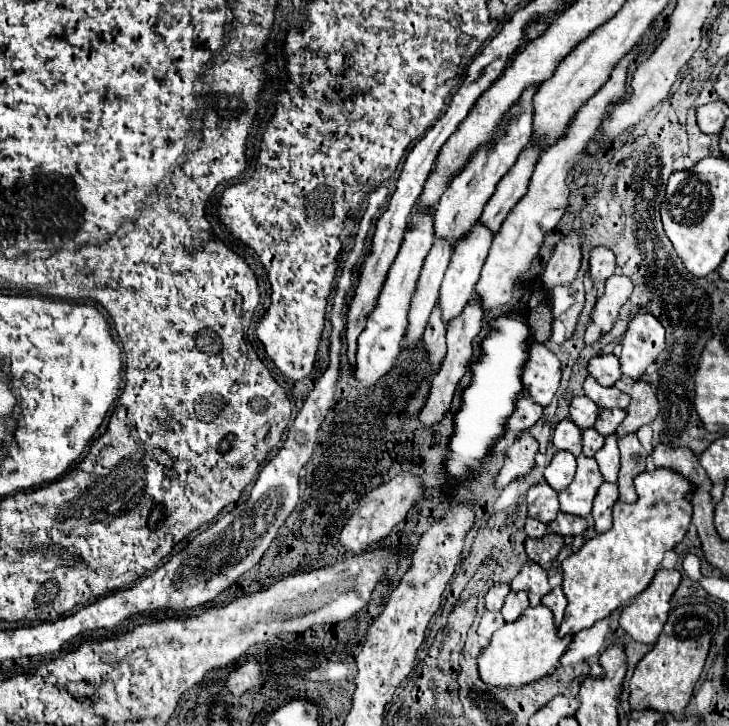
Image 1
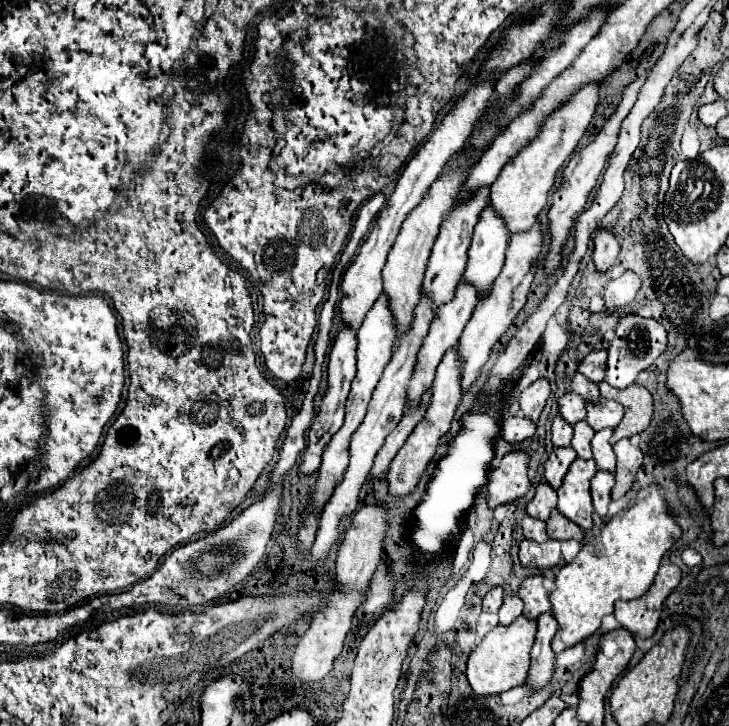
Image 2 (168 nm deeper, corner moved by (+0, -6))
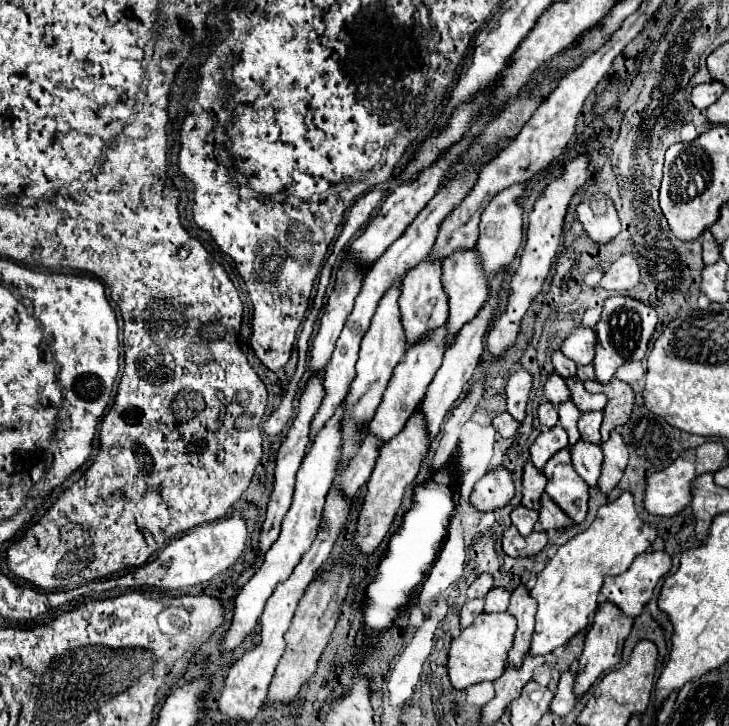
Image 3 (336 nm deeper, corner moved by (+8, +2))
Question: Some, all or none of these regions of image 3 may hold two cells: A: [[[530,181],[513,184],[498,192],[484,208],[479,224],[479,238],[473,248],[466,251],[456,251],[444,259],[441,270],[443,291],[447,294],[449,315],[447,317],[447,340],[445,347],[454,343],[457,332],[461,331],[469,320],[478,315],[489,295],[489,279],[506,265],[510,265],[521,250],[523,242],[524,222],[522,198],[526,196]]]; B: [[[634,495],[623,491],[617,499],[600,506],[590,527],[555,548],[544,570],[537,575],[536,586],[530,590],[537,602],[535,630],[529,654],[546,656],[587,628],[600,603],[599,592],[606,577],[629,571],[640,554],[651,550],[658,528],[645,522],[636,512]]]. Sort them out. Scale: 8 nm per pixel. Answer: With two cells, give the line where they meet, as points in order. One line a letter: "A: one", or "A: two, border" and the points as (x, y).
A: two, border (475, 246), (478, 260), (488, 279)
B: one

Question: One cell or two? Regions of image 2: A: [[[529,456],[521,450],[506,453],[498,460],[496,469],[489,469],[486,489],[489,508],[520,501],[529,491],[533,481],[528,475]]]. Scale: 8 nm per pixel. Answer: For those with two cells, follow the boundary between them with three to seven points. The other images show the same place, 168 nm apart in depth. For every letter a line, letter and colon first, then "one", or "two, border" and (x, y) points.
A: one

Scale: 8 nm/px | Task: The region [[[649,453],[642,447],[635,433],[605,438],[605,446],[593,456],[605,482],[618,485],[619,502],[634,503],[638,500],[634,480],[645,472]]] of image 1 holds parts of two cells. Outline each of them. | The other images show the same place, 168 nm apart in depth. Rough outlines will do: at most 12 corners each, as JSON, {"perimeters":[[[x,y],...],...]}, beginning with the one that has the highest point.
{"perimeters":[[[615,433],[593,456],[604,481],[618,482],[621,468]],[[635,433],[617,437],[619,502],[638,500],[634,480],[649,453]]]}

